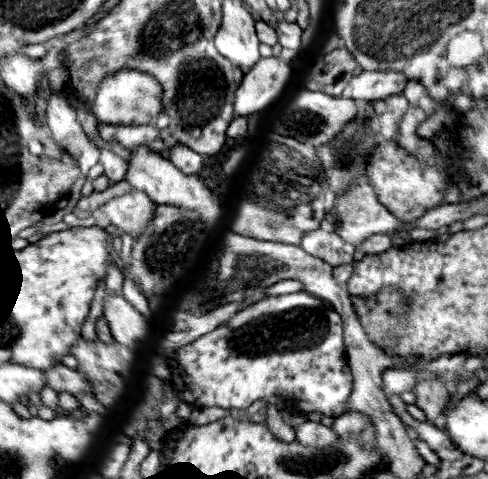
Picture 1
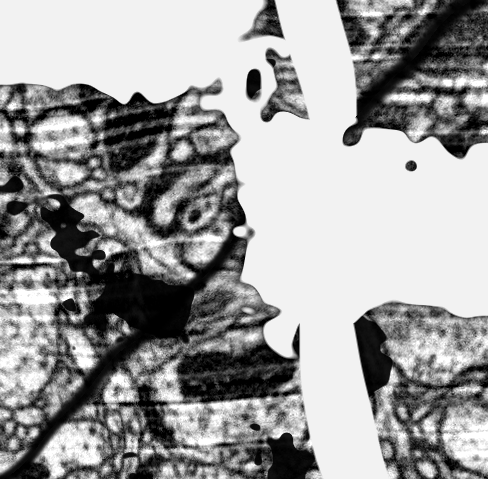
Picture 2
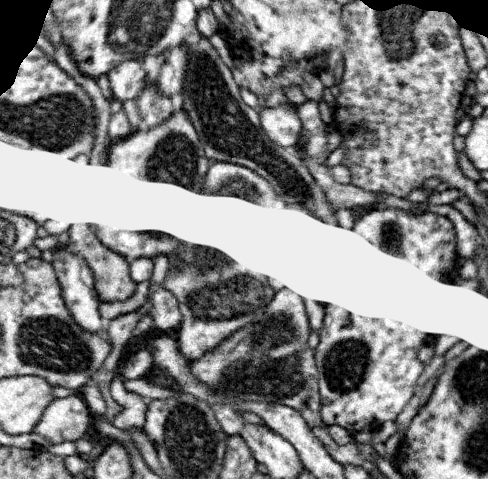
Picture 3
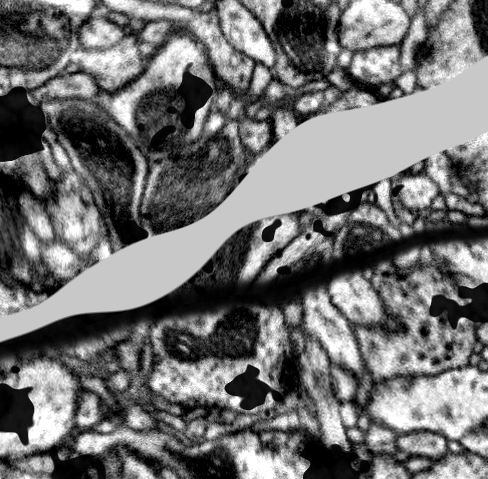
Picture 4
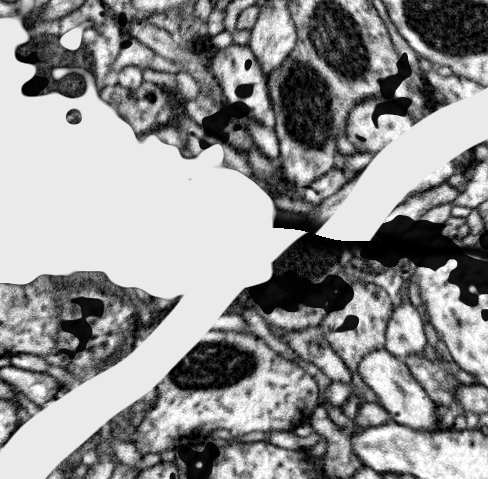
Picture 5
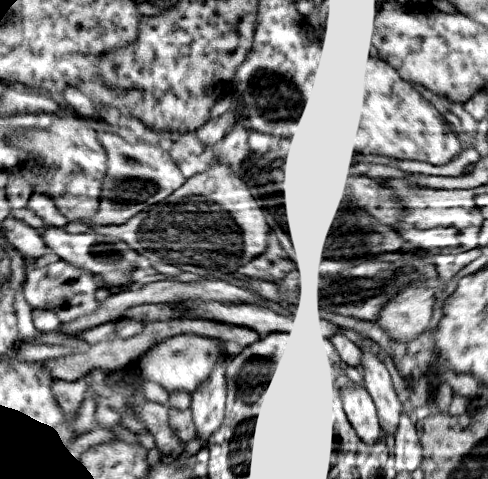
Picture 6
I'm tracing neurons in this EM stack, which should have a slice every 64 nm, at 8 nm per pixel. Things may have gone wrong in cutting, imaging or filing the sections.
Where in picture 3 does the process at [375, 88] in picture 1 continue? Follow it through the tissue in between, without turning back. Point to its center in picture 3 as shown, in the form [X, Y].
[170, 79]

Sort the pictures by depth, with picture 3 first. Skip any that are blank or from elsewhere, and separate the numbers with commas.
3, 4, 2, 1, 5, 6

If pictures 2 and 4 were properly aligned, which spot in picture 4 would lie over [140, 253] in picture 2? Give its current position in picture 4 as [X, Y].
[332, 224]

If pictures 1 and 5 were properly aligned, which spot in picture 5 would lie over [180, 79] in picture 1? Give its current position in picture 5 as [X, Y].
[334, 96]

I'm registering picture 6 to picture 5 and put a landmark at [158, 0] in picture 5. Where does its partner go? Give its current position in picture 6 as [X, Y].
[43, 403]

